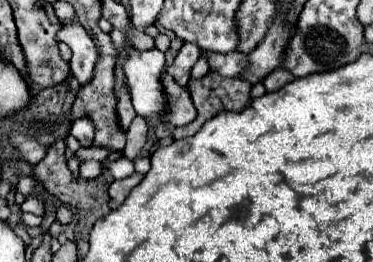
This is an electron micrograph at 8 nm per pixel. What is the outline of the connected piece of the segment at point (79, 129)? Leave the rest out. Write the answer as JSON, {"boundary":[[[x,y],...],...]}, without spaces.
{"boundary":[[[76,119],[76,121],[72,121],[70,133],[80,141],[82,147],[92,147],[94,131],[92,131],[92,123],[88,119]]]}

